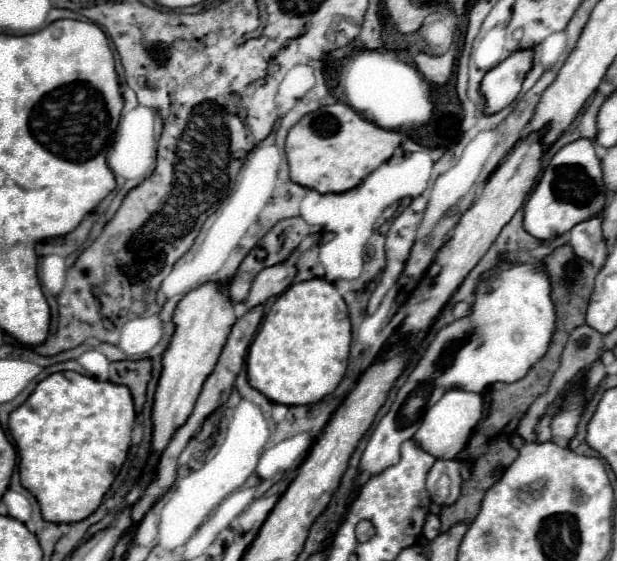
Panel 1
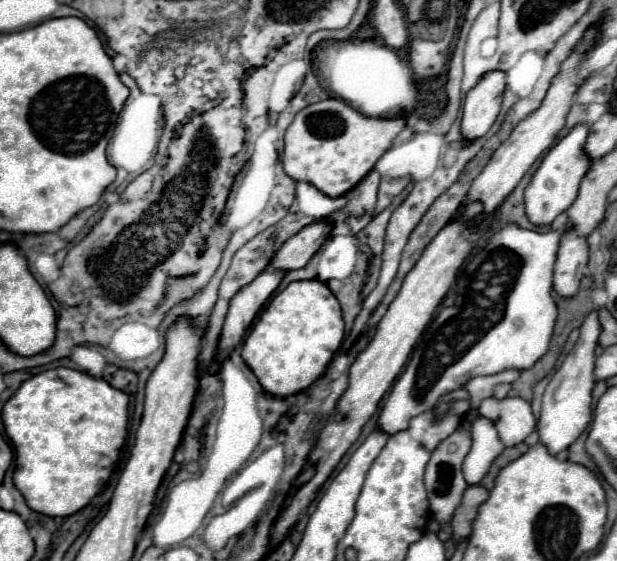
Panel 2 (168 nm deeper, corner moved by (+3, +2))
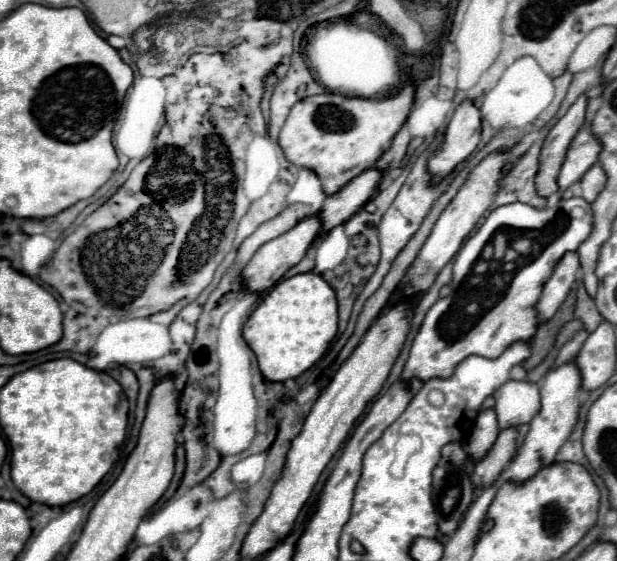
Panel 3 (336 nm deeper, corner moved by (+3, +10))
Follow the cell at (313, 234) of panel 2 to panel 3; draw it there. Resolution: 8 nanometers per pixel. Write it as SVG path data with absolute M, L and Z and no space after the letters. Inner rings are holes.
M378 167L366 169L360 177L354 177L348 185L344 185L344 189L330 195L320 209L322 231L330 231L334 225L348 221L372 197L382 181L382 175L384 171Z

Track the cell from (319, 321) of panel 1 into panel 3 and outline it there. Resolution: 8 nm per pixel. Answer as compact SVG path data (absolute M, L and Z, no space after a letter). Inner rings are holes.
M300 273L266 291L244 323L244 339L268 381L288 381L310 369L330 347L338 329L334 289L316 273Z

